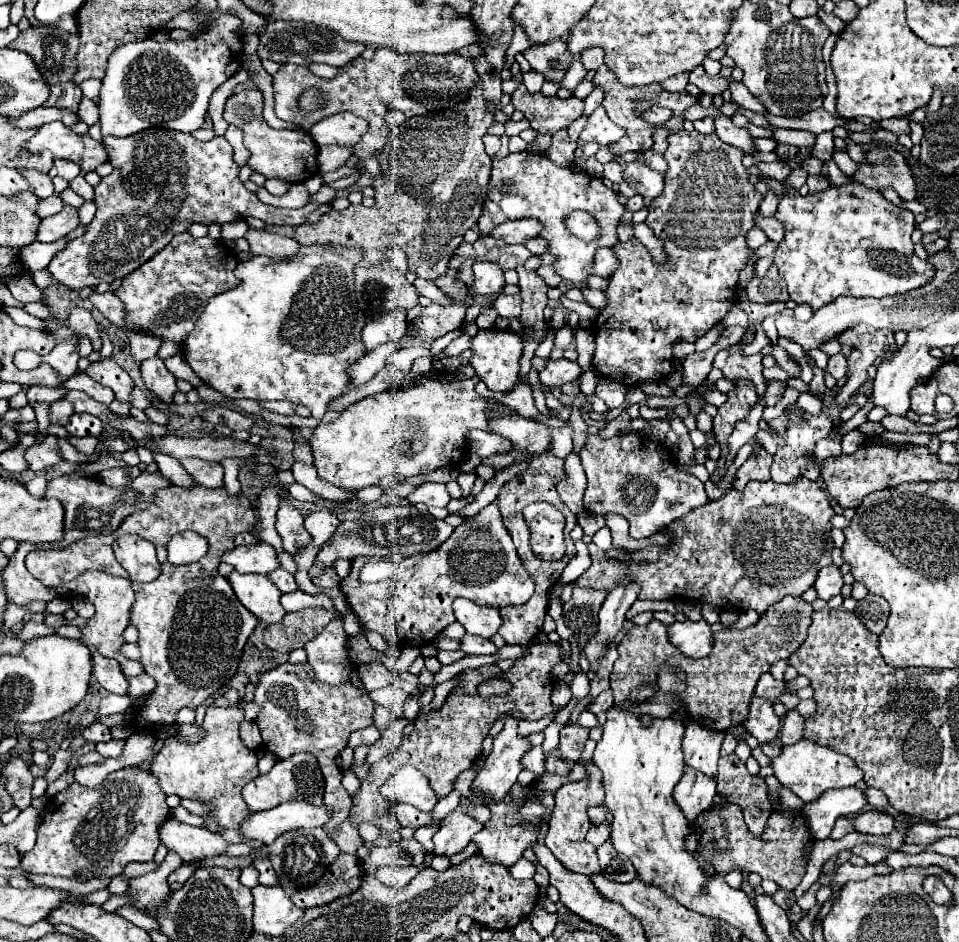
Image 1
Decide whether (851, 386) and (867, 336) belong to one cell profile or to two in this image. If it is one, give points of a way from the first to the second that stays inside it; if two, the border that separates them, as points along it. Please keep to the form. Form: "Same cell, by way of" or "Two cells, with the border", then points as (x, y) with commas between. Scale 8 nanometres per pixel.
Same cell, by way of (863, 363)

